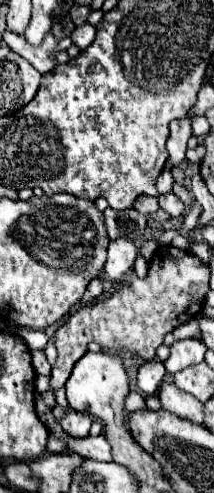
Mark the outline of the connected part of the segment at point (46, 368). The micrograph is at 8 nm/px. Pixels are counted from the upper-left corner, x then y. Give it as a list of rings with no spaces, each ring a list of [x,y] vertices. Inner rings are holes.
[[[33,350],[31,356],[33,356],[31,364],[33,364],[36,376],[50,375],[51,366],[49,366],[49,362],[47,362],[47,358],[45,358],[45,352],[43,352],[43,350]]]

